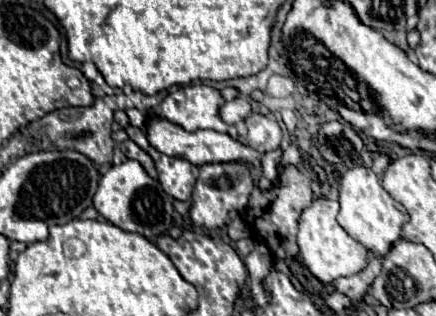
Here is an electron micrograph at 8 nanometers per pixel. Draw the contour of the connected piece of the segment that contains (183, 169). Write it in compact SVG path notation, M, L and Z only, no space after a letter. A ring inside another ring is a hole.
M127 126L125 128L127 136L139 144L155 162L157 166L157 172L159 172L159 182L163 186L163 190L167 194L171 194L173 198L177 200L189 200L191 198L191 188L197 180L195 176L195 166L189 162L189 160L183 160L183 158L171 158L171 156L165 156L161 152L157 152L143 130L139 128L133 128L133 126Z

